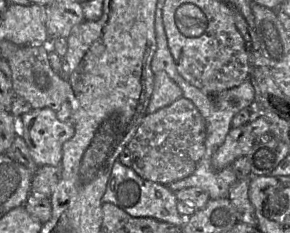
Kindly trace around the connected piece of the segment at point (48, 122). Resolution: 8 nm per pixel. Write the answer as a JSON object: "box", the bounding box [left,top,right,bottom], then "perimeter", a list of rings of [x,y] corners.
{"box":[17,107,75,166],"perimeter":[[[49,107],[32,109],[31,111],[21,115],[18,120],[18,128],[17,128],[17,135],[21,135],[25,140],[30,154],[35,161],[35,163],[40,166],[46,165],[59,165],[62,160],[62,147],[63,144],[71,139],[75,133],[75,128],[73,124],[69,124],[67,122],[61,121],[57,117],[57,112]]]}

